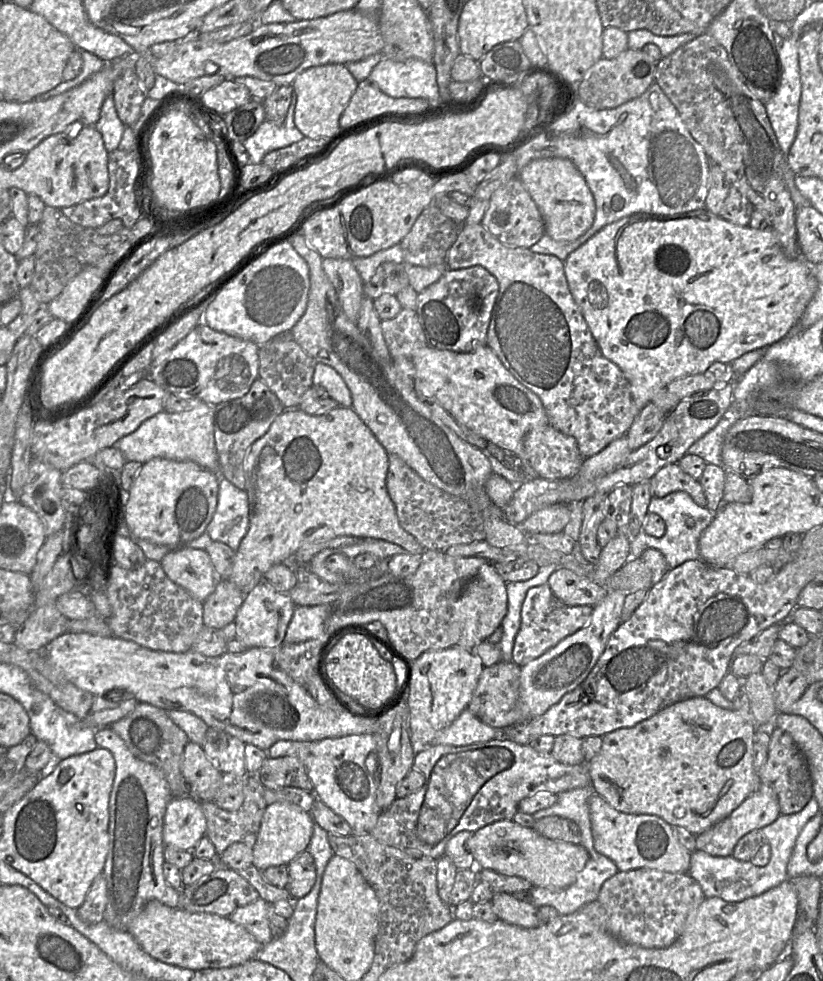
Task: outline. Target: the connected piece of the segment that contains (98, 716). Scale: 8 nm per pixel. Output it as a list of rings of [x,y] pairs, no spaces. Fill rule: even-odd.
[[[94,696],[91,709],[83,721],[96,730],[110,727],[130,714],[137,704],[138,701],[134,697],[116,703],[107,700],[104,696]]]

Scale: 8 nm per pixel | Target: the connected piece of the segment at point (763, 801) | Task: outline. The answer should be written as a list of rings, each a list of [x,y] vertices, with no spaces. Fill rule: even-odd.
[[[761,787],[748,796],[729,816],[717,822],[706,831],[695,836],[696,851],[703,851],[712,856],[731,856],[740,838],[745,834],[761,830],[773,823],[780,815],[777,797],[770,787]]]

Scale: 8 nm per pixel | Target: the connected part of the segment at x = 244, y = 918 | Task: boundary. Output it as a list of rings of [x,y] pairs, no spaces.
[[[259,898],[253,903],[237,908],[228,918],[245,928],[259,943],[264,945],[274,938],[268,917],[271,905]]]

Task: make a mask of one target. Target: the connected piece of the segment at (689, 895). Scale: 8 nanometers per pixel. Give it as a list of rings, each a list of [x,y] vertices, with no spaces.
[[[653,869],[618,871],[606,880],[598,901],[606,911],[606,927],[620,941],[644,948],[666,948],[681,935],[688,916],[706,899],[699,883],[688,874]]]

